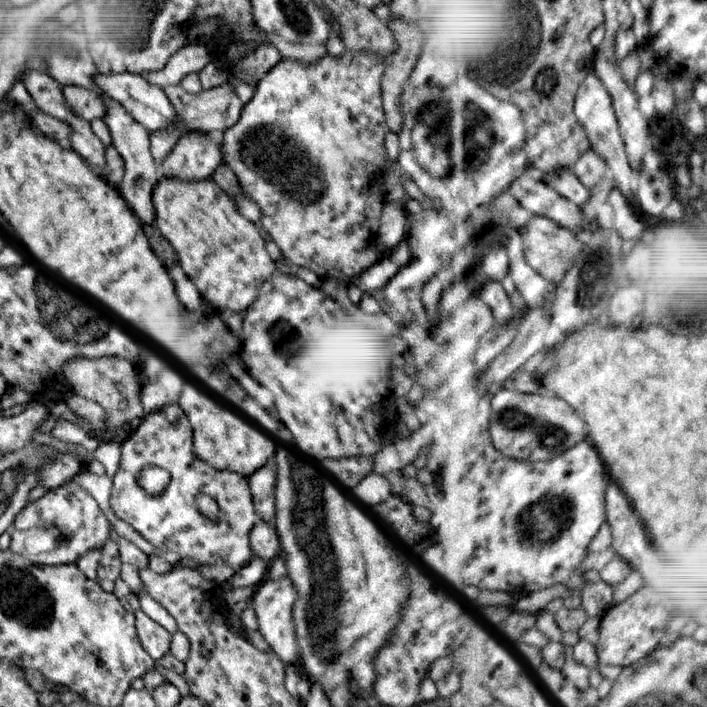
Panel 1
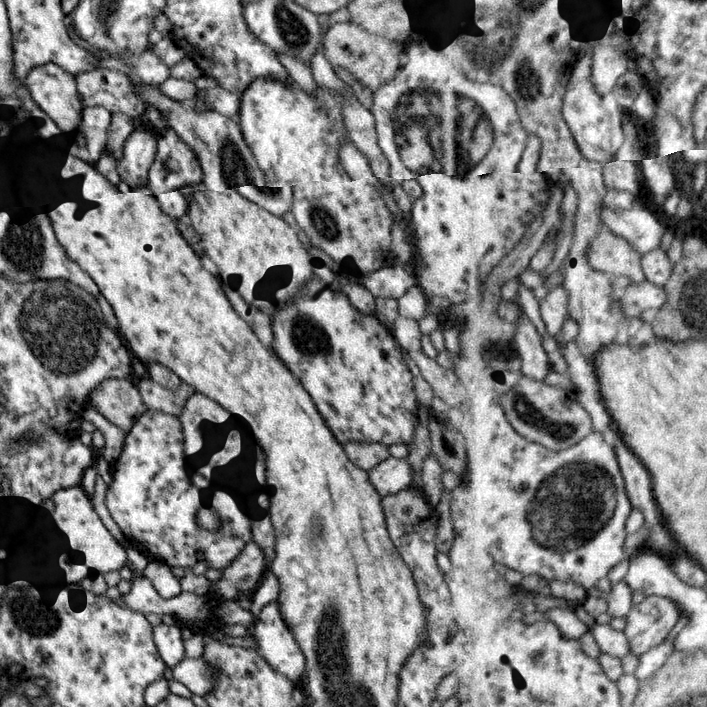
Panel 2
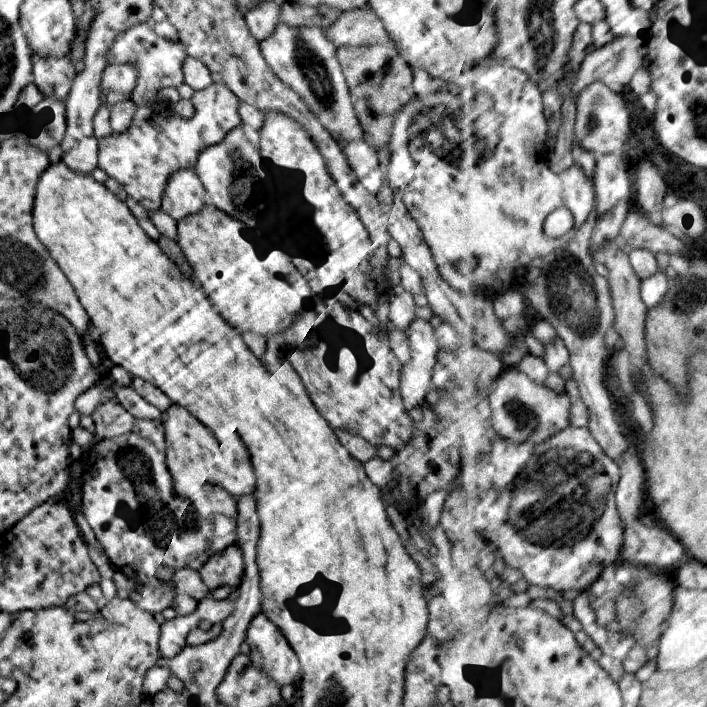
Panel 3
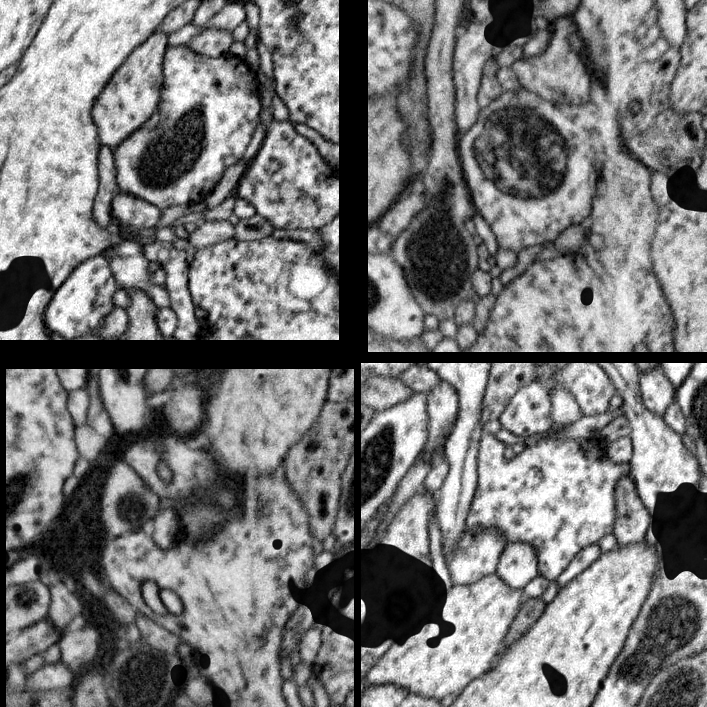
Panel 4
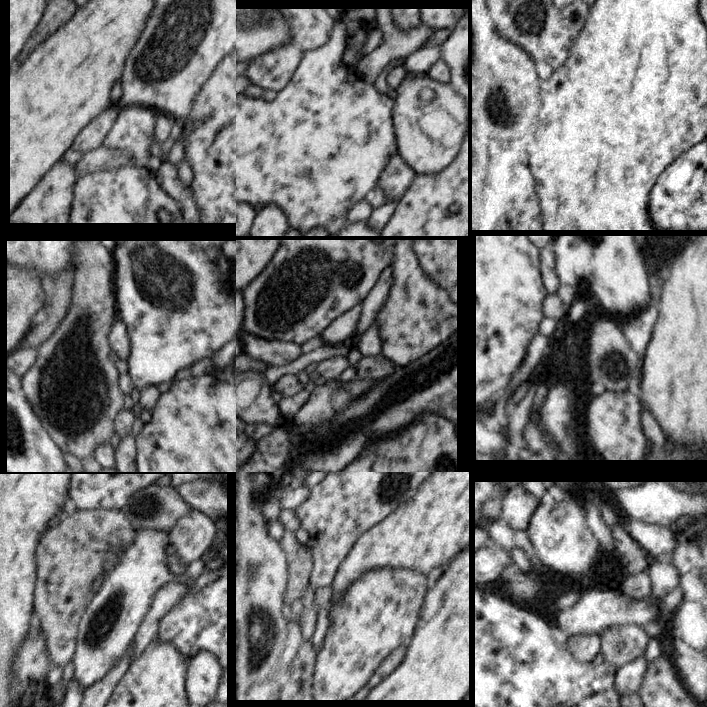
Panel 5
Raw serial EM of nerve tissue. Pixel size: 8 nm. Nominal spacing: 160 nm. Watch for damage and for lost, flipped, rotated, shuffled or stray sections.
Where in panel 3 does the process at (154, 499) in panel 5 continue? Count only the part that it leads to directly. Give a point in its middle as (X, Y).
(362, 28)

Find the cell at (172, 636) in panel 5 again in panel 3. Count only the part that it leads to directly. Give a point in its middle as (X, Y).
(156, 144)

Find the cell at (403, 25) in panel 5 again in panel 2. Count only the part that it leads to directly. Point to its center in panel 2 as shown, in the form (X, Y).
(52, 91)

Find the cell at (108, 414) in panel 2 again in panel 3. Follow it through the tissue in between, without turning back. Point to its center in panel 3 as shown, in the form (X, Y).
(110, 420)

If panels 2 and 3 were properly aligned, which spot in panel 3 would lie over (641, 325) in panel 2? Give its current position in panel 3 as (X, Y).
(635, 317)

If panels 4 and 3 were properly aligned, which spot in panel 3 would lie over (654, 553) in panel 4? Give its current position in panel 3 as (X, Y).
(53, 200)

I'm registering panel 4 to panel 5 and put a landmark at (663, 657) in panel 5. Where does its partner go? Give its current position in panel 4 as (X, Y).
(555, 55)

